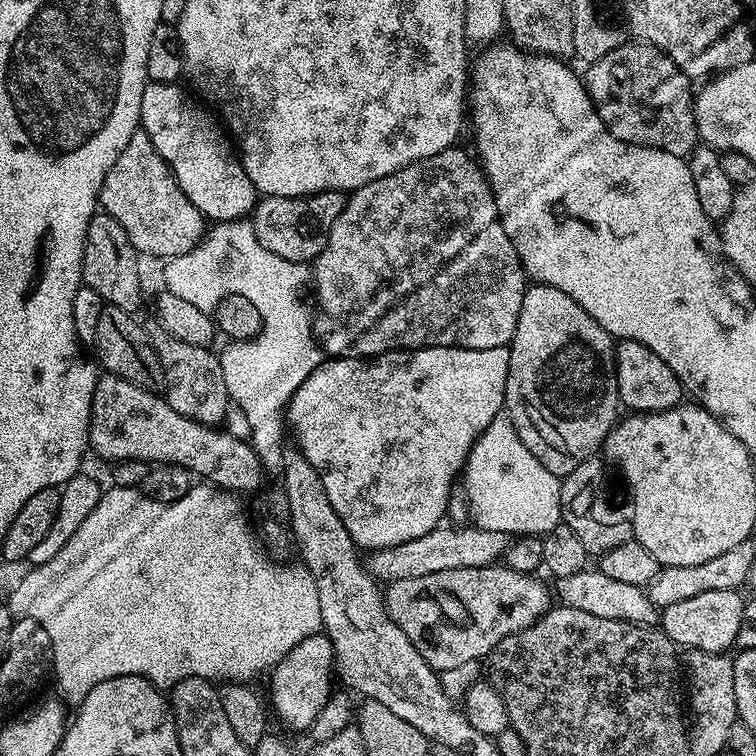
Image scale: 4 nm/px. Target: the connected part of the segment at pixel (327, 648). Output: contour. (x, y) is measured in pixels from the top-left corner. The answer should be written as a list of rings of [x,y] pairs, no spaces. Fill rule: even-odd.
[[[317,634],[302,638],[302,642],[298,642],[298,646],[294,646],[294,650],[290,650],[290,654],[286,654],[286,658],[282,658],[275,668],[271,669],[271,711],[275,715],[277,712],[292,728],[311,729],[314,718],[318,718],[322,706],[326,706],[326,702],[332,697],[335,667],[334,646],[328,636]]]

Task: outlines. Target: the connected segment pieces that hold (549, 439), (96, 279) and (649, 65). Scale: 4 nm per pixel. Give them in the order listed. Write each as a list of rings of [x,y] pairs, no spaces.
[[[533,283],[531,286],[525,287],[522,310],[518,314],[518,326],[514,330],[514,338],[510,345],[510,370],[506,382],[504,408],[506,415],[514,422],[514,430],[518,430],[518,438],[522,438],[526,450],[530,450],[530,454],[534,454],[534,458],[538,458],[538,462],[542,462],[542,466],[546,466],[546,470],[550,470],[561,478],[568,476],[570,470],[574,470],[574,466],[593,459],[603,449],[604,440],[610,434],[610,430],[618,423],[622,405],[616,381],[614,338],[609,332],[602,330],[602,326],[598,326],[598,322],[594,318],[590,318],[590,314],[586,310],[582,310],[582,306],[578,306],[578,302],[574,302],[574,298],[570,298],[570,294],[562,294],[562,290],[554,290],[554,286]]]
[[[100,210],[90,218],[90,226],[86,230],[86,242],[82,254],[83,287],[98,290],[98,294],[107,306],[118,306],[118,310],[139,313],[140,299],[144,292],[140,289],[140,264],[135,246],[130,242],[126,230],[118,226],[118,218],[109,212]]]
[[[621,42],[606,58],[587,65],[582,79],[588,88],[590,98],[598,110],[598,118],[606,122],[606,130],[627,144],[636,144],[640,148],[657,148],[666,154],[689,157],[698,146],[696,135],[696,110],[694,107],[694,87],[690,77],[653,44],[643,42]]]

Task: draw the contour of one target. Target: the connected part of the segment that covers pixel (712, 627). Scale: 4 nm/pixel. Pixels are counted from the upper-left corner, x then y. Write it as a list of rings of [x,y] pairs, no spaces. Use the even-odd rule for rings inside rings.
[[[709,590],[707,594],[697,594],[695,598],[686,598],[674,606],[663,609],[658,616],[659,627],[681,649],[695,650],[697,652],[727,653],[728,647],[740,636],[740,627],[746,623],[744,614],[745,597],[740,597],[737,590]]]

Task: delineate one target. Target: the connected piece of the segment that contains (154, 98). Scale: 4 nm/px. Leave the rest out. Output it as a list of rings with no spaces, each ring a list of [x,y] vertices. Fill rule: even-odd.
[[[149,82],[146,85],[142,94],[140,128],[150,138],[154,150],[158,150],[167,162],[182,194],[198,206],[205,218],[212,222],[243,220],[258,203],[254,182],[250,182],[250,174],[246,174],[229,133],[203,103],[195,104],[180,87],[179,83]]]

